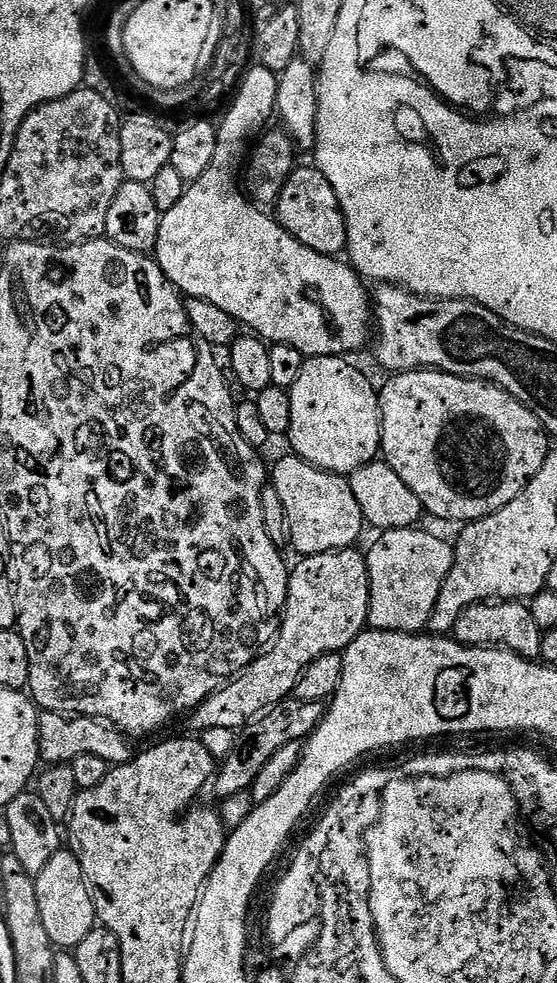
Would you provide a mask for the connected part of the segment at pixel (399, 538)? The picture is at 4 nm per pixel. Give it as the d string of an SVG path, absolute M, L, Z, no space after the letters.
M400 528L392 533L383 533L380 540L366 552L371 592L368 623L372 630L382 630L384 634L418 634L427 627L432 617L438 595L441 594L445 579L453 568L455 549L449 541L446 543L422 529Z

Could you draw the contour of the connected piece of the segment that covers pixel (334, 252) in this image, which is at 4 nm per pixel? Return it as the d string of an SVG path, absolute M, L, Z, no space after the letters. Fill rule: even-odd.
M315 167L300 168L292 173L274 207L274 216L280 227L286 229L299 244L322 256L336 258L347 249L348 227L338 206L334 186L330 186Z

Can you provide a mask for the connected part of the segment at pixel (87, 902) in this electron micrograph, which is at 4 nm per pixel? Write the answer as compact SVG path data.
M58 851L40 876L35 877L35 882L38 910L42 914L42 923L46 925L46 934L53 940L57 949L79 948L80 941L85 940L97 927L98 913L93 889L84 871L80 869L75 851Z

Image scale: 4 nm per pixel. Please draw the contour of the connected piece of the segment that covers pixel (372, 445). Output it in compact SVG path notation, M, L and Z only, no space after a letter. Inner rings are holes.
M317 356L305 359L302 366L301 374L298 382L294 383L290 391L290 428L287 432L287 439L292 439L291 451L295 455L300 456L312 467L316 467L318 471L332 472L334 475L351 477L353 472L359 471L367 464L371 464L373 460L381 455L380 451L380 398L375 391L368 389L368 384L364 381L364 376L356 368L351 368L348 365L349 361L344 358L337 358L334 356Z

